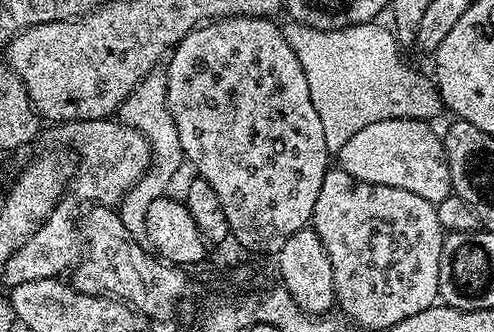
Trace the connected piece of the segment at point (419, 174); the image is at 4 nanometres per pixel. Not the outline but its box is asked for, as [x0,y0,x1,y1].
[338,119,450,204]

